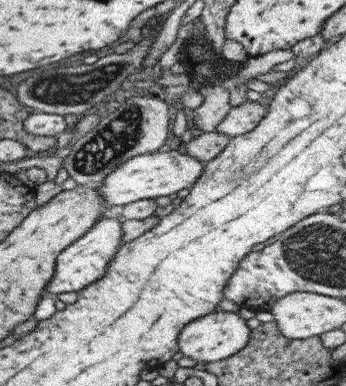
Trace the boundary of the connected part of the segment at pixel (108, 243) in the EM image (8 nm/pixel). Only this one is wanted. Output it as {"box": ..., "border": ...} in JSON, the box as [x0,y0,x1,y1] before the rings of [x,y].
{"box":[44,216,121,294],"border":[[[103,216],[97,218],[93,226],[57,254],[54,275],[44,290],[55,294],[78,292],[86,285],[97,282],[105,274],[107,264],[114,258],[121,243],[121,222]]]}

